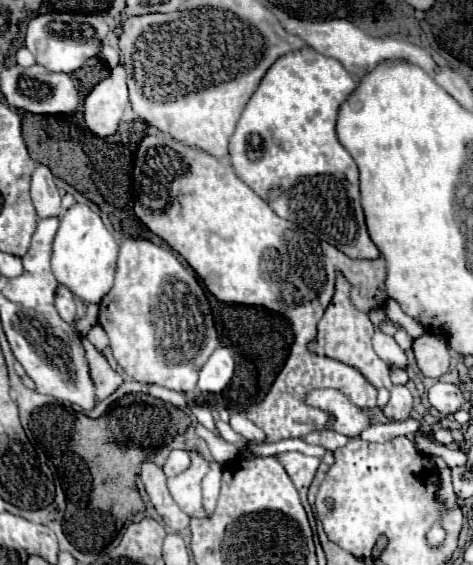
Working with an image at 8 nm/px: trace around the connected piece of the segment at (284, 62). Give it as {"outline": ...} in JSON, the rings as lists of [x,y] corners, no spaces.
{"outline":[[[311,47],[285,53],[267,69],[257,91],[245,105],[229,143],[229,159],[237,177],[247,183],[279,217],[315,233],[351,259],[379,259],[381,251],[369,239],[359,203],[357,165],[345,147],[339,145],[335,135],[337,109],[355,85],[357,83],[339,61],[329,59]]]}

